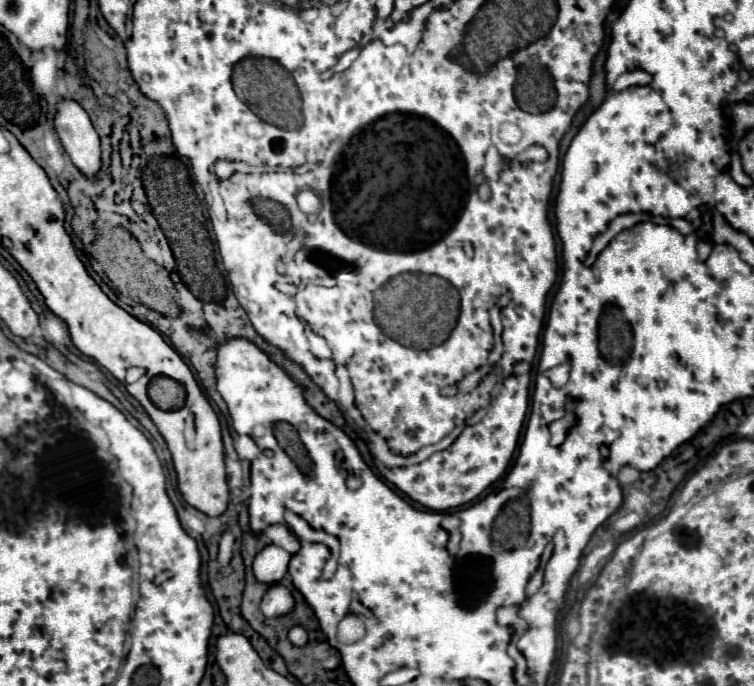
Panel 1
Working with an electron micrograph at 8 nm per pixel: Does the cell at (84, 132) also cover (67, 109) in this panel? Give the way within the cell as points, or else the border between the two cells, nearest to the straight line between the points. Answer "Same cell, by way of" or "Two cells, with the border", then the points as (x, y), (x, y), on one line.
Same cell, by way of (73, 123)

